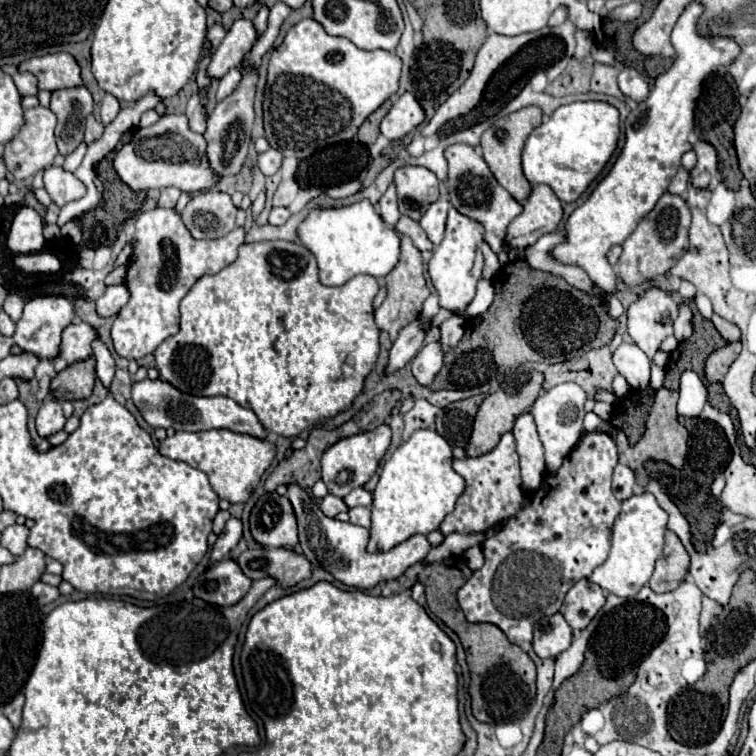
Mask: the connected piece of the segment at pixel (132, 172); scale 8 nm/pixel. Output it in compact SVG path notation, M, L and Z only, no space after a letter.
M185 114L161 116L157 124L139 128L131 142L127 142L113 160L113 168L117 176L133 190L151 190L151 188L167 188L175 186L181 192L203 192L215 188L221 180L217 172L209 168L209 158L205 156L205 138L189 130L189 122Z

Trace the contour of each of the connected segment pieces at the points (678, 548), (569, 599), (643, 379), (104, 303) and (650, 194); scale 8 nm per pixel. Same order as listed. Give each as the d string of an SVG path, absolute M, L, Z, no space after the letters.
M667 530L665 548L663 548L661 558L657 560L649 586L655 592L671 592L685 580L687 572L689 572L689 552L685 550L677 534Z
M579 580L567 592L561 606L561 614L573 630L583 630L597 616L603 604L605 604L605 592L589 580Z
M623 342L615 354L613 354L613 364L619 370L619 374L629 382L629 386L643 390L649 386L651 378L651 360L647 354L635 346L633 342Z
M125 282L117 286L109 286L105 296L97 300L97 314L105 318L115 316L127 302L129 302L129 288Z
M691 2L685 6L683 14L679 16L673 32L671 32L671 44L675 48L675 62L673 66L659 74L655 78L655 84L649 92L649 96L639 102L627 116L625 120L625 146L623 146L623 152L621 156L617 158L617 162L613 164L613 168L609 170L609 174L597 184L597 188L591 192L591 196L587 198L587 202L583 206L579 206L567 220L567 242L555 246L553 250L553 256L563 262L563 264L577 264L581 266L589 278L599 286L603 288L607 294L615 294L617 288L617 274L615 270L611 268L611 264L607 262L605 254L607 250L613 246L613 244L623 244L625 238L637 228L639 220L645 218L653 206L657 204L657 200L665 194L667 186L669 186L669 180L673 178L673 172L677 172L677 168L681 166L681 156L685 152L691 150L691 142L689 142L689 134L693 132L693 126L695 126L695 108L697 108L697 98L701 96L701 90L703 90L703 82L713 74L717 72L721 66L729 66L735 62L735 58L739 56L741 48L739 44L729 38L729 36L701 36L699 30L697 30L697 22L699 18L703 16L705 12L705 6L699 4L699 2Z

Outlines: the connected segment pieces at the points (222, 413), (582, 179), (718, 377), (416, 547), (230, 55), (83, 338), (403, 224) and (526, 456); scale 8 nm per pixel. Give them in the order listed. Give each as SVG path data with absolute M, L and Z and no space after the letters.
M145 378L141 382L135 382L131 388L131 398L133 404L139 408L143 420L151 426L151 428L169 428L173 426L175 430L187 430L187 432L199 432L199 430L211 430L211 428L227 428L233 432L243 432L243 434L251 434L257 438L265 438L267 432L263 430L261 422L257 420L257 416L239 406L235 400L227 398L227 396L191 396L185 394L177 388L173 388L169 382L157 378Z
M607 102L561 106L529 134L523 150L523 172L533 186L547 184L561 202L575 202L613 156L619 134L619 110Z
M733 342L715 350L709 356L707 362L711 362L711 382L723 382L729 366L735 362L739 352L741 352L741 342Z
M289 486L289 496L287 496L293 504L295 516L297 516L297 524L299 524L299 544L303 548L303 554L309 560L315 560L319 568L327 570L329 574L333 574L335 580L343 582L345 586L355 586L361 590L369 590L375 588L379 582L385 580L395 580L399 578L409 566L421 562L427 552L431 550L427 536L411 536L409 540L405 540L403 544L395 546L389 552L379 552L379 554L371 554L367 552L367 542L369 542L369 530L355 526L351 522L339 522L335 518L327 518L319 506L313 504L311 496L299 488L299 486Z
M237 20L233 28L227 32L223 42L211 54L211 62L207 68L207 76L213 80L223 78L231 68L237 68L243 56L251 50L257 38L255 26L251 20Z
M75 322L63 330L63 342L61 342L61 354L51 360L55 370L61 372L63 368L71 366L73 362L87 360L93 356L91 342L99 336L99 332L87 324L87 322Z
M401 216L399 222L397 222L397 226L395 226L395 230L397 230L399 234L403 234L403 236L409 236L409 238L413 240L413 244L415 244L421 252L425 252L425 250L433 252L435 244L429 242L429 238L425 236L425 232L423 232L423 228L419 226L419 222L415 222L415 220L407 218L407 216Z
M529 412L521 414L513 426L513 436L515 436L515 450L519 454L519 464L521 464L521 480L523 480L523 490L529 494L535 492L543 476L547 474L545 460L543 460L543 446L535 430L535 422Z

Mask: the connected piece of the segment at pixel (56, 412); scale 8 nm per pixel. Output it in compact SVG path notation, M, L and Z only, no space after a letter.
M49 398L47 402L41 404L39 414L37 414L37 432L41 438L49 438L63 430L65 426L65 416L61 410L61 402Z

